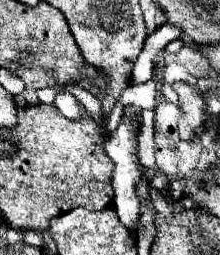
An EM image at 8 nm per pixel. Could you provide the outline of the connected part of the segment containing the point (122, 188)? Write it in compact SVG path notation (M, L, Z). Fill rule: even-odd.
M139 112L133 114L133 116L121 116L121 122L119 126L109 132L105 136L105 152L107 156L115 162L115 172L113 172L113 190L115 190L115 200L113 200L113 206L115 206L115 212L119 214L119 220L123 220L123 224L129 228L129 230L137 230L137 220L139 220L139 198L137 198L137 182L143 178L143 164L139 162L139 132L141 132L141 116Z

